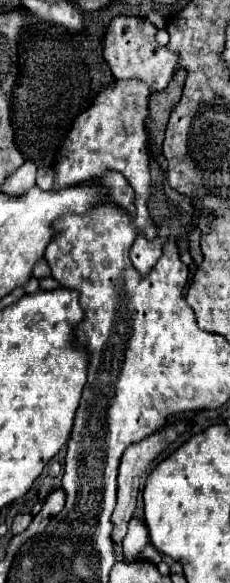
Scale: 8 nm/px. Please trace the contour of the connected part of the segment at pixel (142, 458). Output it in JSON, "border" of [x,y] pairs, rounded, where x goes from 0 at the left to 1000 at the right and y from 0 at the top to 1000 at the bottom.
{"border":[[[787,724],[787,727],[761,727],[761,731],[735,731],[735,734],[717,734],[717,738],[691,738],[691,741],[657,744],[648,751],[613,755],[604,762],[561,765],[561,768],[543,772],[543,779],[526,782],[517,816],[509,816],[509,868],[500,868],[500,878],[491,878],[491,885],[483,885],[483,892],[491,892],[491,916],[483,916],[483,919],[491,919],[500,937],[517,937],[526,926],[543,923],[543,916],[552,916],[552,895],[570,892],[578,875],[587,875],[587,861],[596,861],[596,847],[604,847],[604,823],[613,823],[613,813],[630,810],[639,796],[657,796],[657,792],[691,782],[691,775],[700,775],[743,755],[761,755],[770,744],[787,744],[796,738],[804,738],[804,727],[796,727],[796,724]]]}

